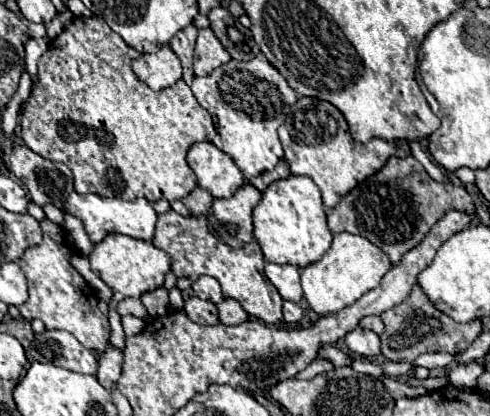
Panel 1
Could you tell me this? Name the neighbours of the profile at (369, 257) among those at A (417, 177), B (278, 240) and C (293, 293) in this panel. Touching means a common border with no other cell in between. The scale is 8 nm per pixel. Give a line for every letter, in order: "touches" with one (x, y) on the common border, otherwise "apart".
A: touches (368, 241)
B: touches (321, 257)
C: touches (300, 284)

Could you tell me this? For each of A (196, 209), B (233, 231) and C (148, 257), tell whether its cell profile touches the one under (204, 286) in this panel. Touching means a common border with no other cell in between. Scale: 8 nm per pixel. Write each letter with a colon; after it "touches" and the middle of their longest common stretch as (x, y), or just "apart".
A: apart
B: apart
C: apart

